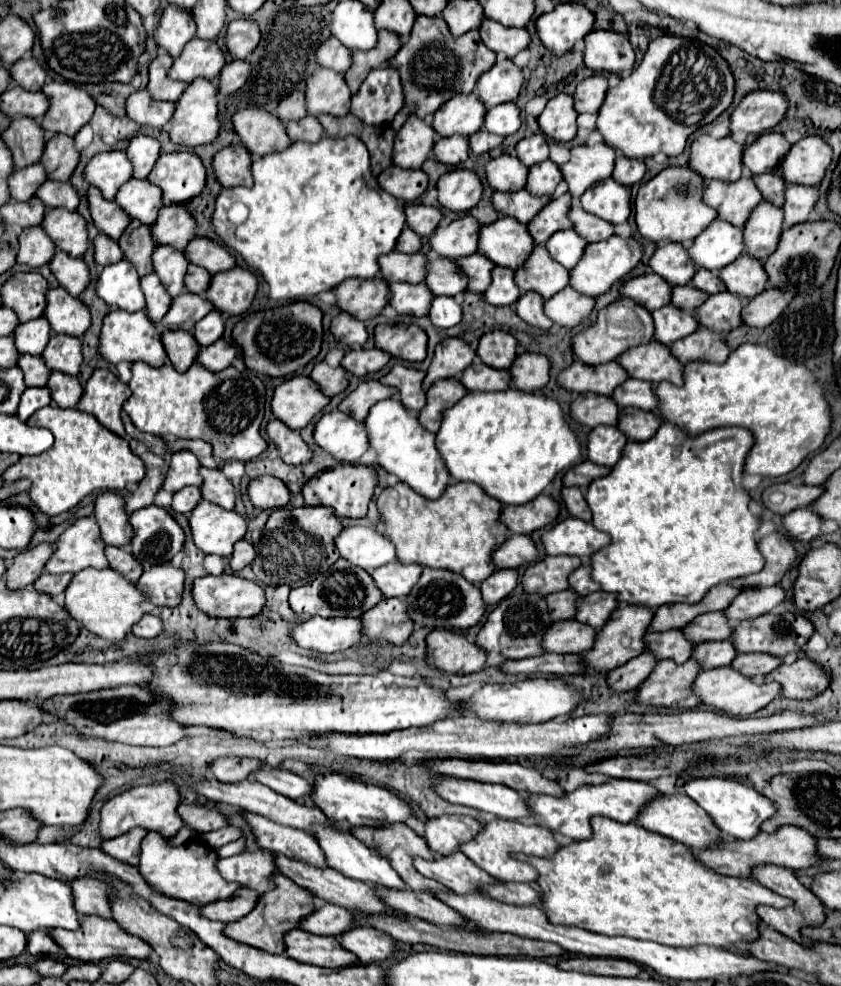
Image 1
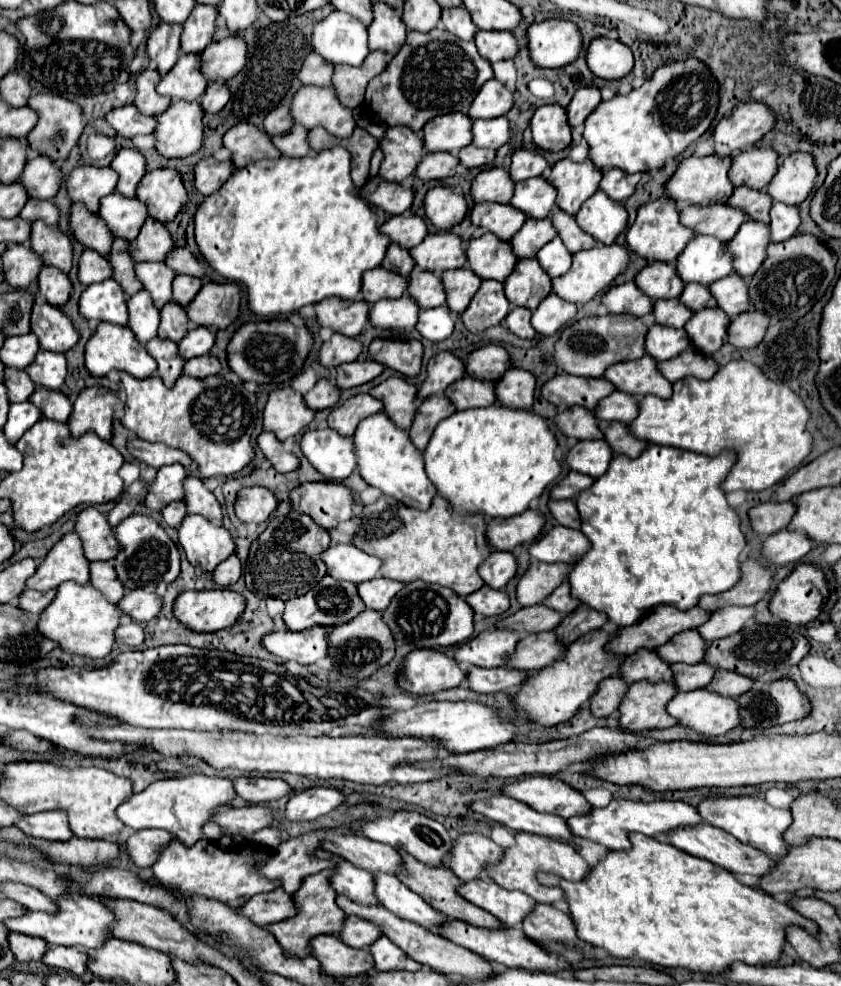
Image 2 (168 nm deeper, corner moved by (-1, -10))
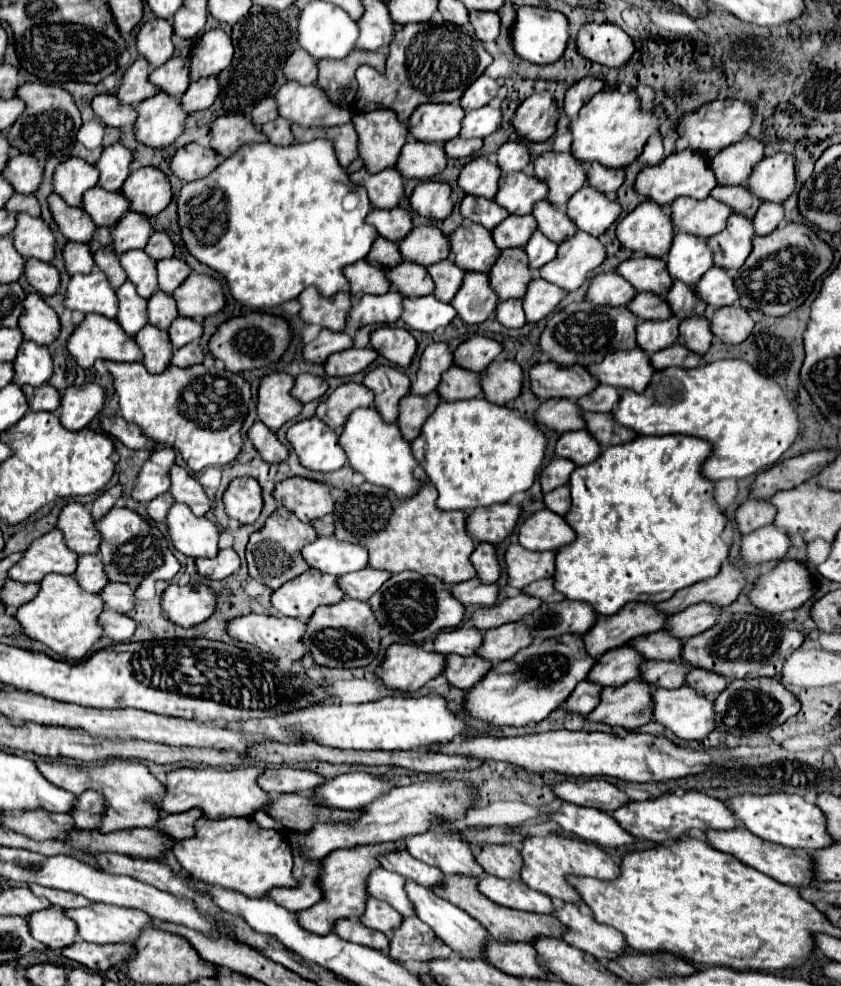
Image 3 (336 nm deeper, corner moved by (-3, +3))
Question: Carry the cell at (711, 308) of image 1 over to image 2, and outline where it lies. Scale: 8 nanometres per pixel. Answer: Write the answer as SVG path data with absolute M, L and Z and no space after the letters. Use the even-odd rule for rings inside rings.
M715 306L695 312L693 318L685 324L685 330L691 336L693 346L699 348L699 352L711 356L725 344L729 324L731 318L719 306Z

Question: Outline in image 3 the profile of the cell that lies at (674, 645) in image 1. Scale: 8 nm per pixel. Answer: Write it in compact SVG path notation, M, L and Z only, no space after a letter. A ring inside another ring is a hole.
M617 647L601 655L587 675L587 681L601 687L621 687L627 681L639 677L639 665L643 659L631 647Z

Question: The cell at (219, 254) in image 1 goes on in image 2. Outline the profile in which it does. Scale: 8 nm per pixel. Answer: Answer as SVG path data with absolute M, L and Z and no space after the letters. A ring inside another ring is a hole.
M173 248L171 256L167 256L165 264L169 264L177 274L189 274L195 278L207 278L207 272L203 264L197 260L197 256L189 248Z

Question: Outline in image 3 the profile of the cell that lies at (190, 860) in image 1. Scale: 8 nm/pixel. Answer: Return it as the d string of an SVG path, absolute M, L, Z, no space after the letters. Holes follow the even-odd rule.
M201 817L195 827L197 835L193 839L179 841L173 847L177 861L191 877L253 897L267 897L269 891L275 887L297 887L297 879L291 871L291 847L281 831L263 829L253 817Z

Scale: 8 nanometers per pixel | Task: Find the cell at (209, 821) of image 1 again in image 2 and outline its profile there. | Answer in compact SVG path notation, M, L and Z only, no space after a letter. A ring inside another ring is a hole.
M247 806L247 808L217 808L211 822L223 828L227 836L249 838L253 832L267 828L273 820L273 814L265 806Z

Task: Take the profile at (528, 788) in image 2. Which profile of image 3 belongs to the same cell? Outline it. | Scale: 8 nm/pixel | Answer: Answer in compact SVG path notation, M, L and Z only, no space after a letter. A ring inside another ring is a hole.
M585 779L585 781L563 781L553 785L553 791L563 801L583 805L583 807L595 807L601 811L617 811L617 807L623 807L625 803L631 803L631 797L617 789L613 783L605 779Z

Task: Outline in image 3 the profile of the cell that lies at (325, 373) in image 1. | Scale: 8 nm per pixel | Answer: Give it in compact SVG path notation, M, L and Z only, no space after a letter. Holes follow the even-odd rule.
M303 373L295 379L295 385L293 385L293 391L291 395L301 403L309 403L313 399L319 399L323 393L327 391L327 383L321 379L321 377L315 377L315 375L309 375L309 373Z

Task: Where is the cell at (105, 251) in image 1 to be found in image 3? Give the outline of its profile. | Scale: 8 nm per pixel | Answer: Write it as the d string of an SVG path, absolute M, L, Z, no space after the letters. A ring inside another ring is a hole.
M69 241L63 247L63 259L65 259L65 269L69 275L93 271L93 255L85 243Z

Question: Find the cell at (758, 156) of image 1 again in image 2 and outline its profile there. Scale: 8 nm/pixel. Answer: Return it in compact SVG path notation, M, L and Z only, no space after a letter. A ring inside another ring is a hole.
M751 148L733 156L729 178L735 186L765 190L779 166L779 154L773 148Z

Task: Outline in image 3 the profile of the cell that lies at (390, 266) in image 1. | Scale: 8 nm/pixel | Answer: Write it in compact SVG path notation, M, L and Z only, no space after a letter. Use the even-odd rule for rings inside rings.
M365 259L347 265L343 275L349 281L349 293L353 299L361 299L363 295L383 295L389 291L389 281L385 279L385 269L369 265Z

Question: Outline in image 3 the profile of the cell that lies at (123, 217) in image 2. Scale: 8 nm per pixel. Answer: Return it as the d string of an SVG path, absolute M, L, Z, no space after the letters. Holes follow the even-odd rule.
M91 187L83 195L83 211L91 217L95 225L111 227L129 211L129 201L121 197L121 193L109 193L101 187Z

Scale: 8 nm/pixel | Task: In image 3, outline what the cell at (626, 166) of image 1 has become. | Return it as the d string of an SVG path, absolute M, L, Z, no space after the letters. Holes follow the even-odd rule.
M591 163L587 167L587 185L605 193L607 197L613 197L617 193L623 179L625 179L623 169L607 169L601 167L599 163Z

